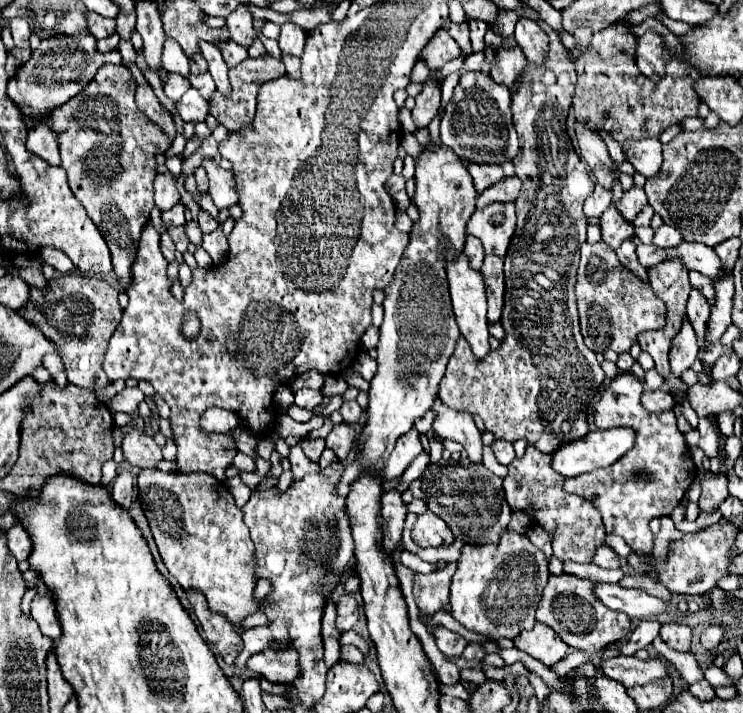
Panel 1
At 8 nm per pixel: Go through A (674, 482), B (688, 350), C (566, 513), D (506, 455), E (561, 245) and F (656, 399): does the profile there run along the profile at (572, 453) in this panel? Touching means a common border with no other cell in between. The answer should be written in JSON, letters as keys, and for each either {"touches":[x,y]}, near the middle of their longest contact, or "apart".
{"A":{"touches":[618,458]},"B":"apart","C":{"touches":[555,469]},"D":"apart","E":{"touches":[570,442]},"F":"apart"}

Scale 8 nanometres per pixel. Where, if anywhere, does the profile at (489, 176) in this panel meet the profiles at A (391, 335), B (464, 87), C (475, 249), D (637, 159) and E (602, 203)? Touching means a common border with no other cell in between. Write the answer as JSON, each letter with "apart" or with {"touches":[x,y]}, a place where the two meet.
{"A":{"touches":[471,177]},"B":{"touches":[483,163]},"C":"apart","D":"apart","E":"apart"}

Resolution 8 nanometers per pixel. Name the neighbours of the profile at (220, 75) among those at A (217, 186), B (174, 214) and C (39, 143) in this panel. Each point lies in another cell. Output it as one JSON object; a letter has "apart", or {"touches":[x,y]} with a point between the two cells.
{"A":"apart","B":"apart","C":"apart"}

